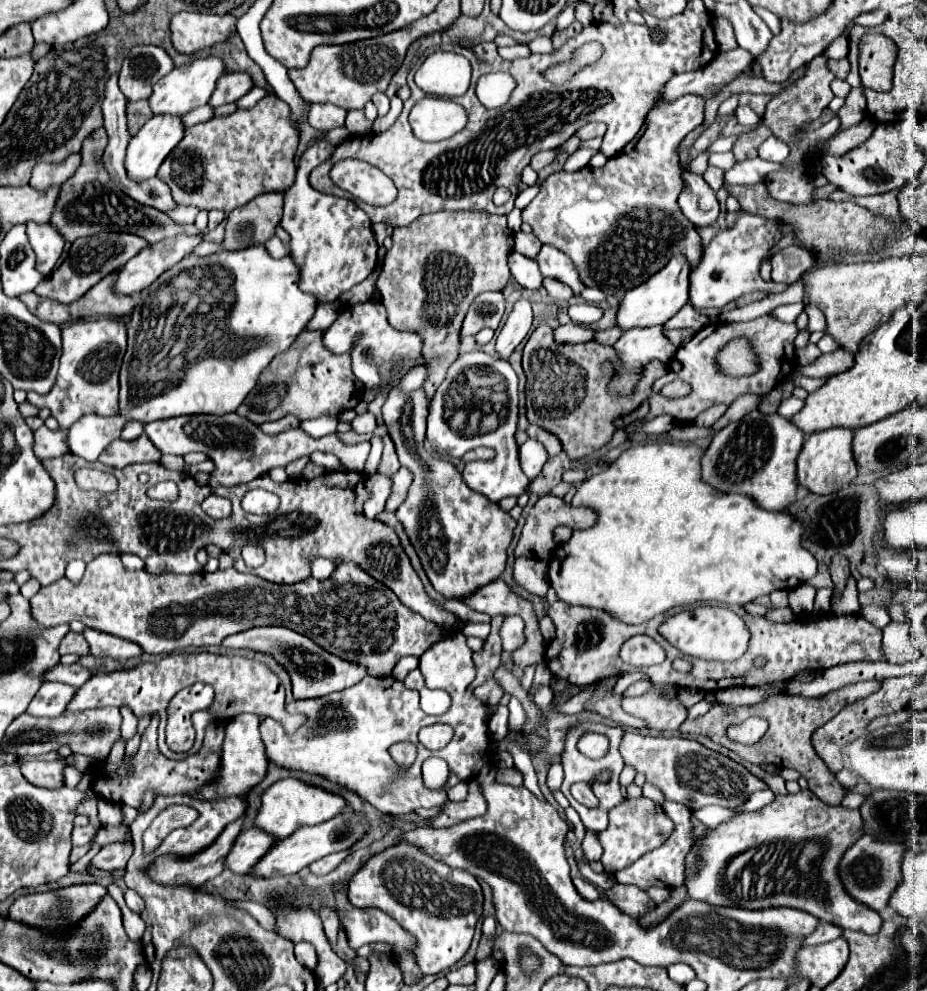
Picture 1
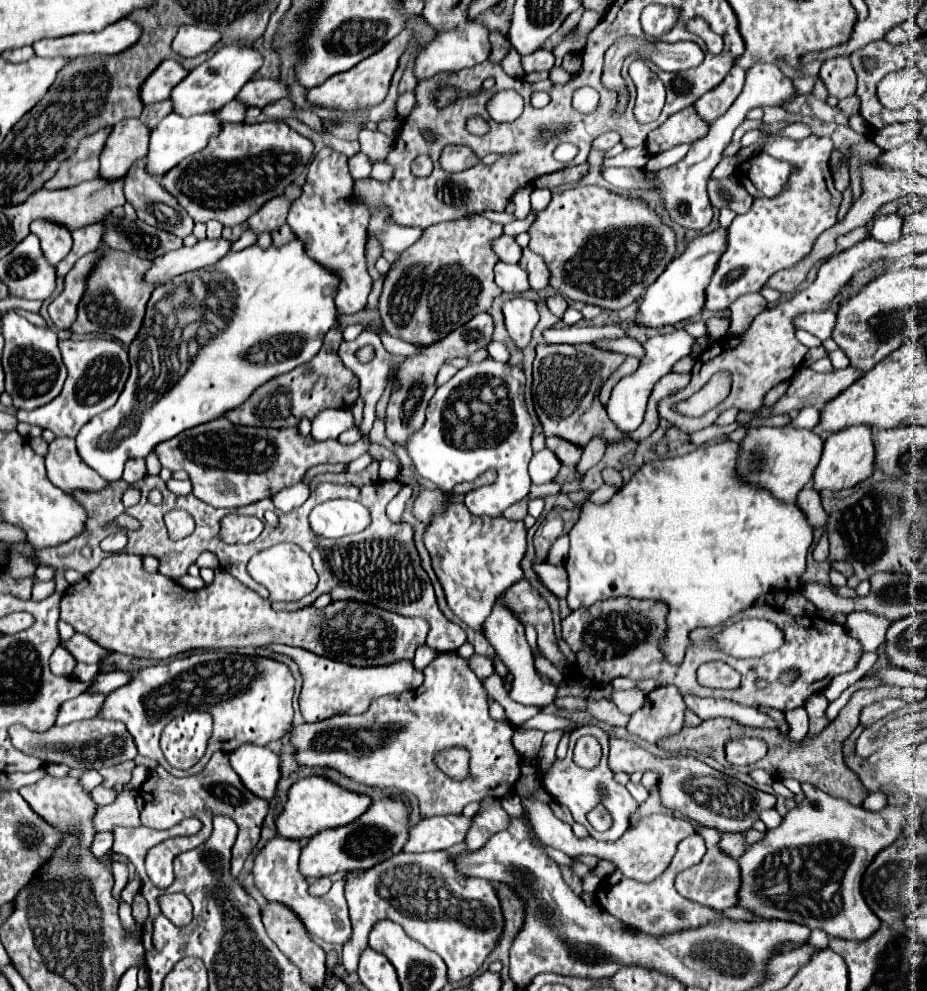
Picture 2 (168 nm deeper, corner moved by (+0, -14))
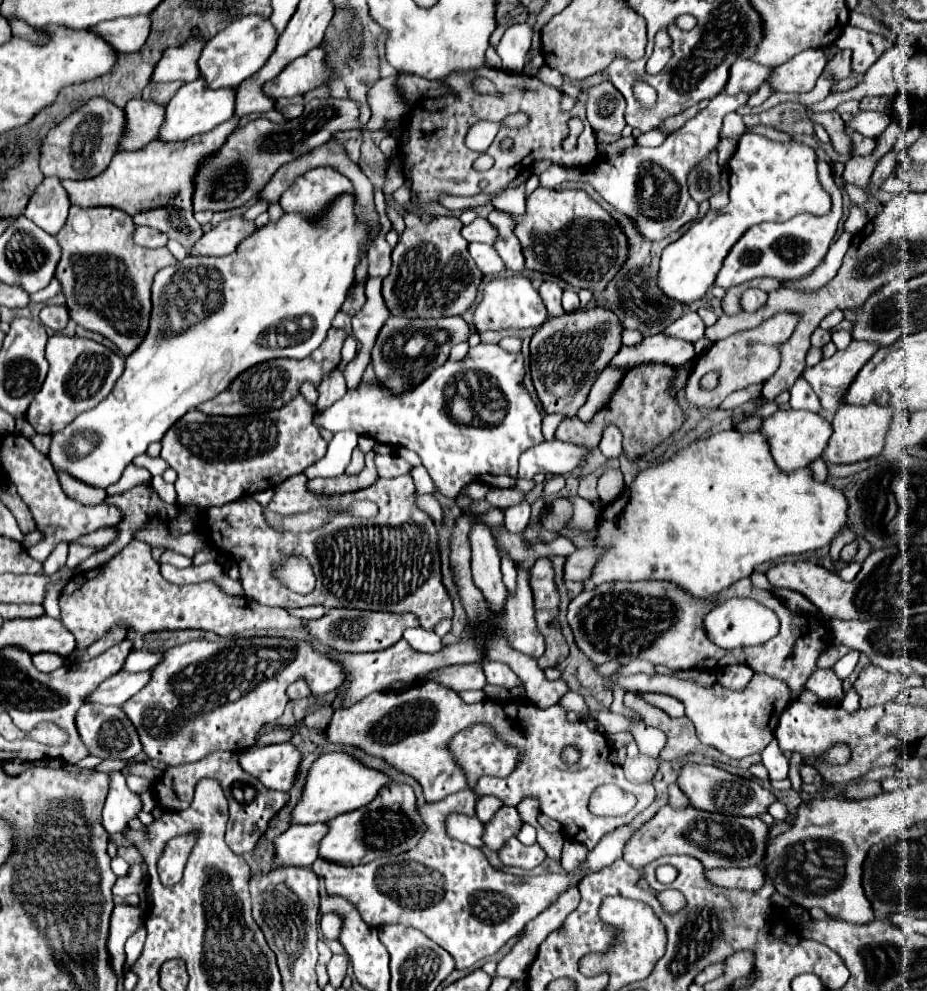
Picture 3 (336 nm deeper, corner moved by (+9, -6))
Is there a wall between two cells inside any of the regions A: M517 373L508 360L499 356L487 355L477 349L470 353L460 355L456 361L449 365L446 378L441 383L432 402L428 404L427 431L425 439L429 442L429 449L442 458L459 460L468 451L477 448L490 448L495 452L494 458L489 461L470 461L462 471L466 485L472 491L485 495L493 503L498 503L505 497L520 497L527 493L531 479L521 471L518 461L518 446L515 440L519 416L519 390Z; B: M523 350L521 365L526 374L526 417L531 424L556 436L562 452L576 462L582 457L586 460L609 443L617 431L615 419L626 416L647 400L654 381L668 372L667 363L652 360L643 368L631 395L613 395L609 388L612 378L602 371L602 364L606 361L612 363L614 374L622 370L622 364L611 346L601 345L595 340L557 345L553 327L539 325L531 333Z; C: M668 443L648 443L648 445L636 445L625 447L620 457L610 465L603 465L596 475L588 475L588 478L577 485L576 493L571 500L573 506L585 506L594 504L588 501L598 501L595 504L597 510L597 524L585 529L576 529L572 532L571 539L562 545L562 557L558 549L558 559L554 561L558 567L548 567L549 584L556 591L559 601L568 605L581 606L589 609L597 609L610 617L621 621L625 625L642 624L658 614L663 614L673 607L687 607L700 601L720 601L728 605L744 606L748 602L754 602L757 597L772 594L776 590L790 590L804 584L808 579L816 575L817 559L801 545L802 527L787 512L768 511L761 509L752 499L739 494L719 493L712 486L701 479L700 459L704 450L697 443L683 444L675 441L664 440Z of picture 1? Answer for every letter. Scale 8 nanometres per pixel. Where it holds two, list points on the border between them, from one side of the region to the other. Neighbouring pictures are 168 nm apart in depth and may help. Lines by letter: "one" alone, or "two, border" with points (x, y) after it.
A: one
B: one
C: one

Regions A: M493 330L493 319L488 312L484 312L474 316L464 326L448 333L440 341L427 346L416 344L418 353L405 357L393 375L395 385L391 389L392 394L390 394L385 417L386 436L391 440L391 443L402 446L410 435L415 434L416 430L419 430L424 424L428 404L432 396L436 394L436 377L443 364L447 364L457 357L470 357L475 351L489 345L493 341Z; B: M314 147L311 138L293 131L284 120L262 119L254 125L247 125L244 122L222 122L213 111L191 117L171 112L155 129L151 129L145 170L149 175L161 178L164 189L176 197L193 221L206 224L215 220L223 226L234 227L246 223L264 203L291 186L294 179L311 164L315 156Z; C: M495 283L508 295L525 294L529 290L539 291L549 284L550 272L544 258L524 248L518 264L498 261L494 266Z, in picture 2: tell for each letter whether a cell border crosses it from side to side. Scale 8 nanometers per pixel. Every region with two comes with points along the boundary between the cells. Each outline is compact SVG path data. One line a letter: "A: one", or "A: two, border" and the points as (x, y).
A: one
B: two, border (223, 122), (219, 132), (207, 142), (206, 146), (178, 162), (160, 177)
C: two, border (518, 264), (527, 275), (530, 289)

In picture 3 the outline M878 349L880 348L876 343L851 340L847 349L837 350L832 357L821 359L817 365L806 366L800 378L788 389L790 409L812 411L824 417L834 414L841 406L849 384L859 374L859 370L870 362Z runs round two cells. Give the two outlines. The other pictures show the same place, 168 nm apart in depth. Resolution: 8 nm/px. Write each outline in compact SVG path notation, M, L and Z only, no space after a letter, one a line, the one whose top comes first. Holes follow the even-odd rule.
M851 340L847 349L837 350L832 357L821 359L817 365L806 366L800 378L812 387L812 391L816 393L821 405L826 409L827 415L834 414L834 411L837 411L838 407L841 406L849 384L859 374L859 370L862 370L867 362L870 362L871 357L878 349L880 348L876 343Z
M797 379L795 384L788 390L790 409L812 411L816 415L827 417L826 409L821 405L819 397L812 391L812 387L804 382L804 379Z

